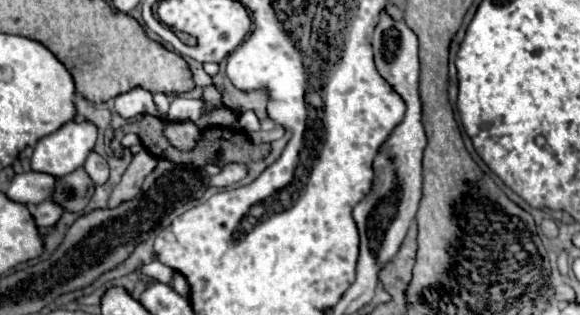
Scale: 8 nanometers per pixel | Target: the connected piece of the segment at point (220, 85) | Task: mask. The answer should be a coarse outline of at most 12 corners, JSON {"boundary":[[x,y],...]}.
{"boundary":[[223,63],[217,91],[223,105],[257,113],[257,91],[239,91],[229,83]]}

